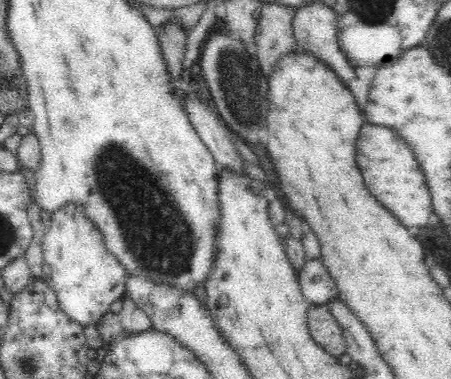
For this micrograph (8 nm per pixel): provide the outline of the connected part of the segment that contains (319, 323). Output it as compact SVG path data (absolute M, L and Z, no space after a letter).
M316 304L308 309L307 325L311 338L327 353L335 357L346 353L347 342L343 337L343 329L325 304Z

